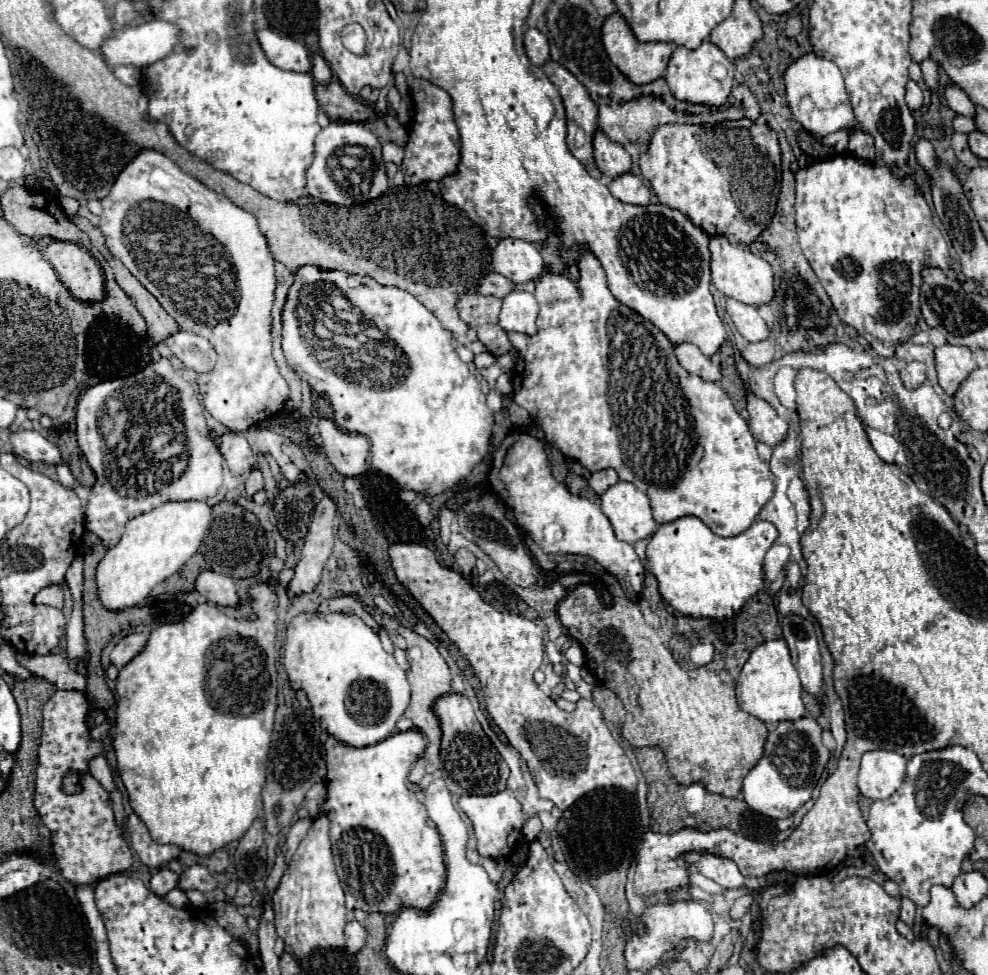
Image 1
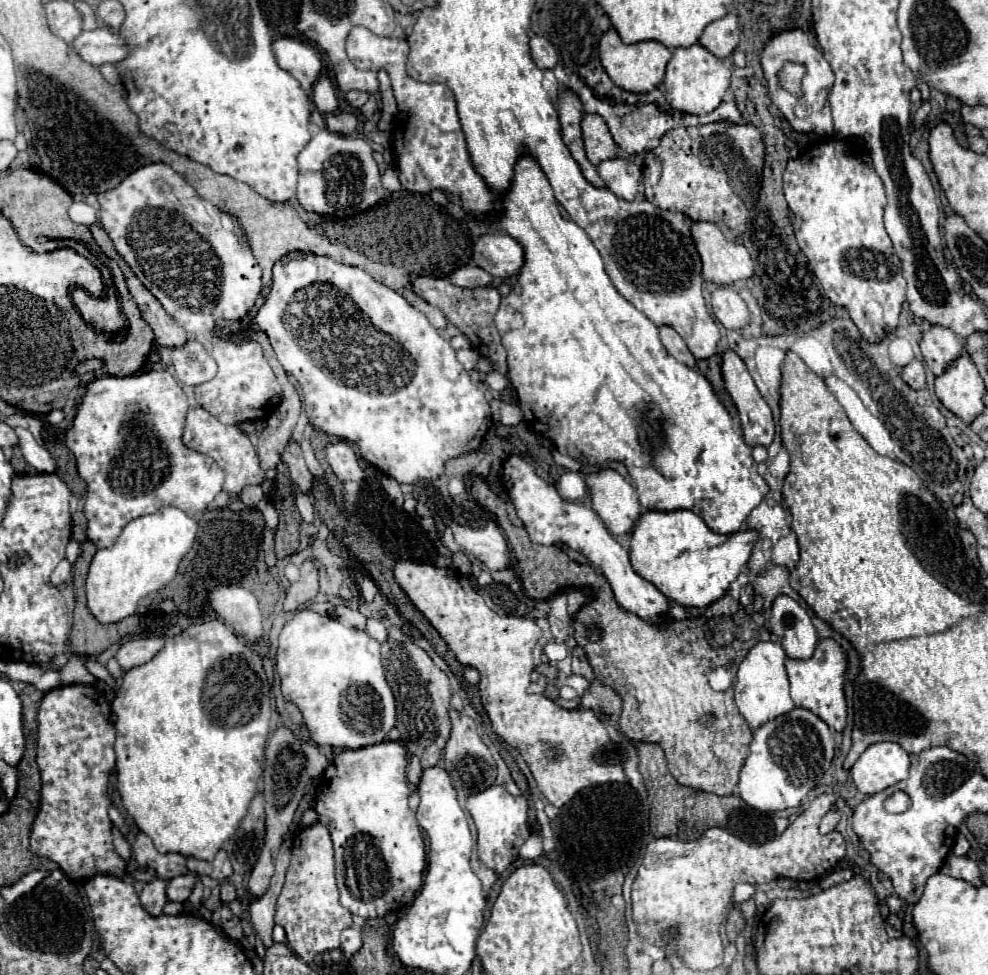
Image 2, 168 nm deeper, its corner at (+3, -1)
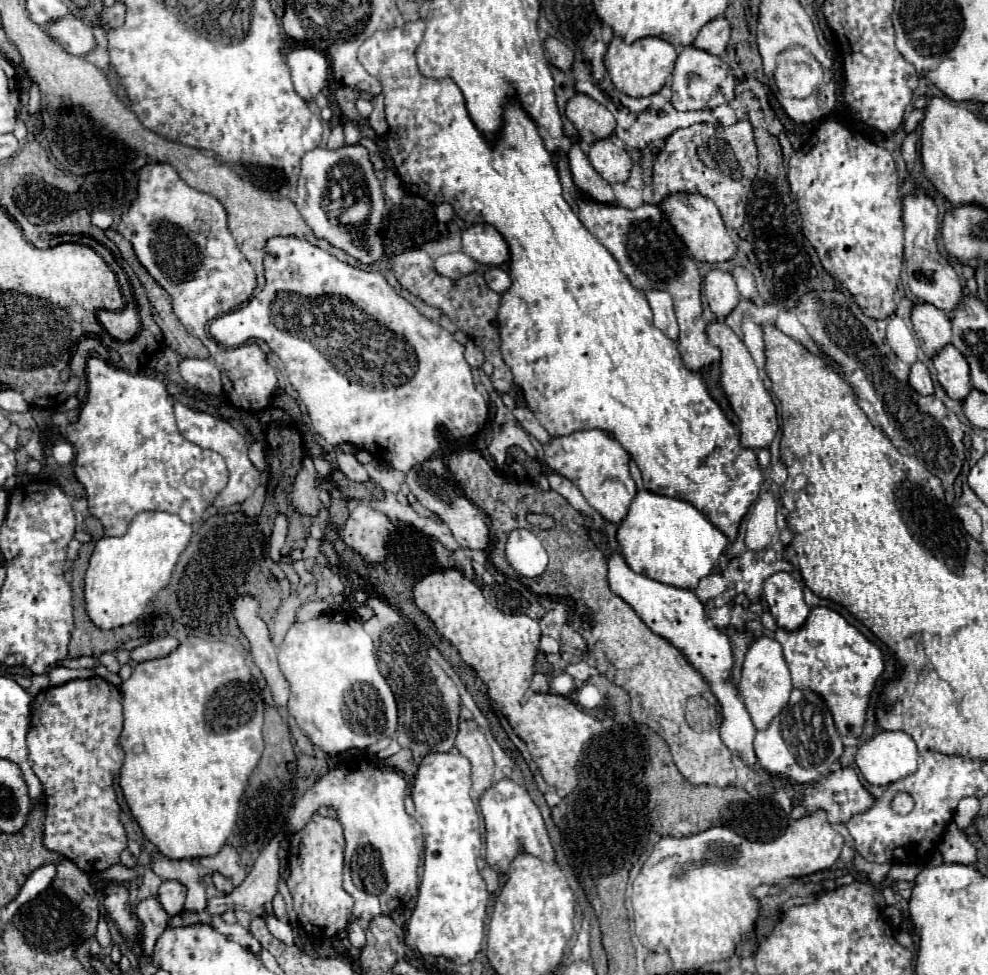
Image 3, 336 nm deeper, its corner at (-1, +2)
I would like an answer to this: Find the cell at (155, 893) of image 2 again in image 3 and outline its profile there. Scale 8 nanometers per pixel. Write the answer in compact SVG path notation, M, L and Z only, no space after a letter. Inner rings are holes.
M149 897L145 901L141 901L135 909L137 921L141 923L141 957L151 957L153 955L153 947L159 939L159 935L165 931L169 915L165 913L165 909L159 905L157 897Z

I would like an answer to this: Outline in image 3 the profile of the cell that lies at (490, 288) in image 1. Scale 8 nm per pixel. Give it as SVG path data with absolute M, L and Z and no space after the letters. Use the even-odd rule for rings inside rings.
M449 253L449 255L441 255L441 257L437 257L435 259L435 271L439 273L439 275L445 275L445 277L449 277L449 279L453 279L453 281L457 281L457 279L461 279L463 275L467 275L467 273L473 273L473 271L477 271L477 263L469 257L469 255L465 255L465 253Z

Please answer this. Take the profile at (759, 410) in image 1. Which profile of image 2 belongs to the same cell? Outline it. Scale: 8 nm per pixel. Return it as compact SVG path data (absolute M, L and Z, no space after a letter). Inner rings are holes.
M727 350L727 352L723 354L723 380L725 380L727 392L731 394L735 406L737 406L737 410L739 410L739 418L741 418L745 442L747 442L749 446L757 446L757 444L769 446L769 444L773 442L773 436L775 436L775 422L773 422L771 408L769 408L769 404L761 398L761 394L759 394L757 386L753 384L753 378L751 378L751 374L747 372L743 360L741 360L735 352L731 352L731 350Z

